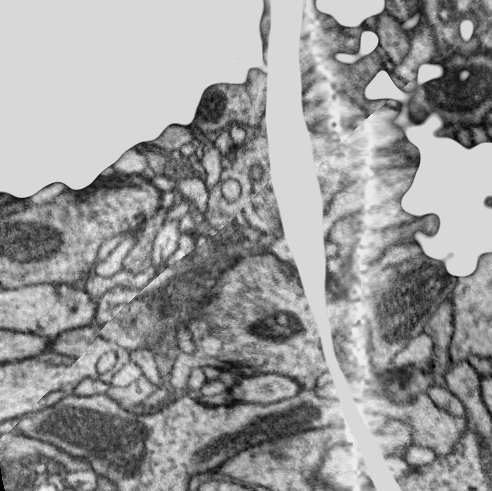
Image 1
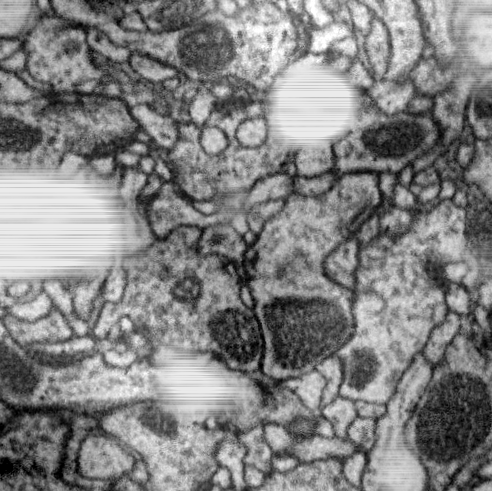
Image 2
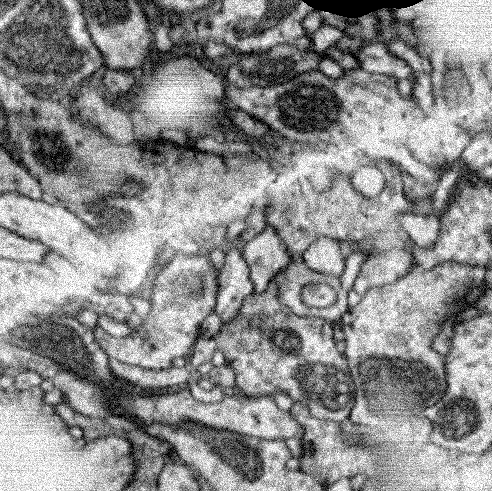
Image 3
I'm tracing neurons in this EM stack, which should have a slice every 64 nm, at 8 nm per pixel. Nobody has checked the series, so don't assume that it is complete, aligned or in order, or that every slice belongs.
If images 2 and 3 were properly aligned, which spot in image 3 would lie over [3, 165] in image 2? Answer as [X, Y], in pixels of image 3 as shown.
[93, 209]

